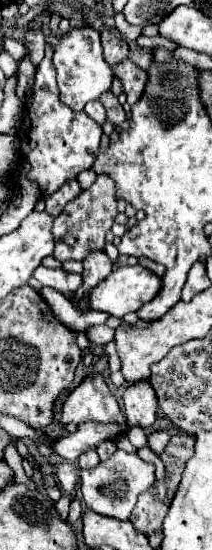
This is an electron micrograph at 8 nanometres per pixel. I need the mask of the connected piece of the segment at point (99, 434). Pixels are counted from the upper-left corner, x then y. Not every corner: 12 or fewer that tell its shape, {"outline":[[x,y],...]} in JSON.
{"outline":[[80,425],[52,443],[52,455],[76,461],[118,433],[116,425]]}

